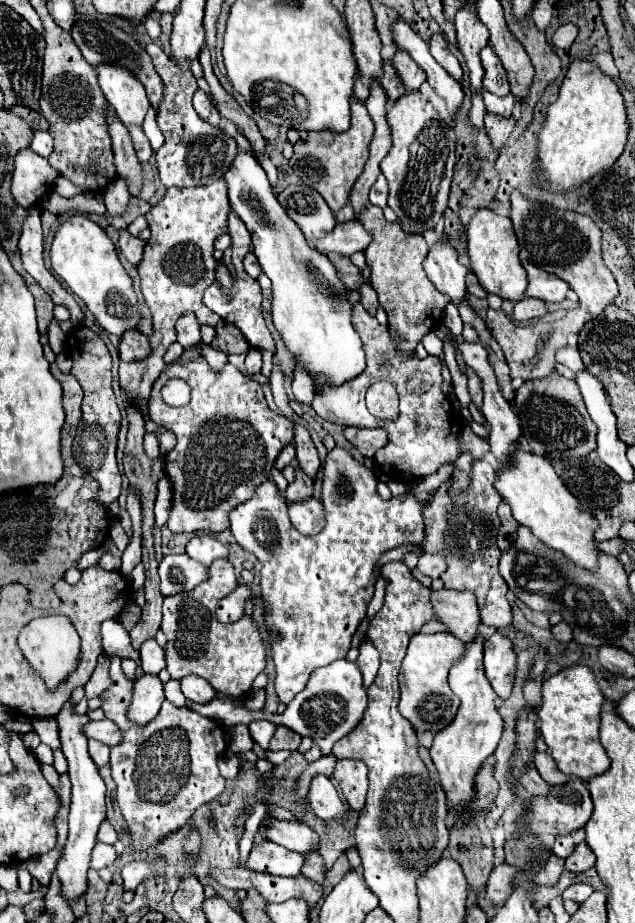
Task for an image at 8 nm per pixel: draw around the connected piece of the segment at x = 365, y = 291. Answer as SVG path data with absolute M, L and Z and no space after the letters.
M366 283L366 285L360 285L358 287L358 293L360 293L360 303L364 305L364 309L374 315L376 313L376 307L378 307L378 297L376 297L376 291Z

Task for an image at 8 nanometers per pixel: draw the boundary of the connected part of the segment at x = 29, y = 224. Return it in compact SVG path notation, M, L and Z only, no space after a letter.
M38 207L26 209L26 219L24 219L18 249L22 255L24 269L38 281L38 285L52 297L52 301L56 305L66 305L70 309L72 325L80 327L84 313L80 311L74 297L70 293L66 293L60 287L60 283L50 275L50 271L44 267L44 261L42 261L42 225L40 225L40 209Z

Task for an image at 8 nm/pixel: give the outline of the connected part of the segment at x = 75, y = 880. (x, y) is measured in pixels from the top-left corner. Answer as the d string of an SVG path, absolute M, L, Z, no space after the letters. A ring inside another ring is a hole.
M64 703L60 713L56 715L58 725L60 725L60 743L62 743L62 753L68 759L68 775L72 781L72 805L70 805L70 833L68 841L64 847L64 853L58 861L56 873L62 881L62 893L68 903L72 903L76 897L80 897L86 891L86 871L88 871L88 861L92 847L96 845L96 833L100 823L106 819L106 785L98 773L96 763L88 755L88 739L82 735L80 727L88 721L88 717L78 717L74 715L74 709L70 703Z

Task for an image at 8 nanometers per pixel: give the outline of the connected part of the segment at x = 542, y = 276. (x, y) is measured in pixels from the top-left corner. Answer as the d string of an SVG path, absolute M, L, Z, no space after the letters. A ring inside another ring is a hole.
M526 263L524 269L528 273L528 289L526 289L528 297L536 297L546 303L560 303L566 299L566 293L570 289L568 283L564 283L558 277L552 277L550 273L534 267L532 263Z

